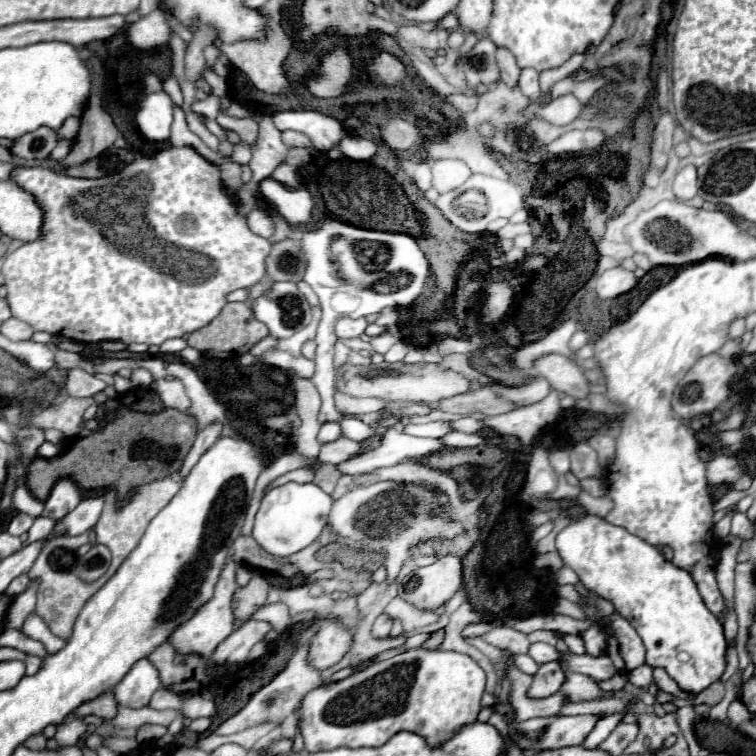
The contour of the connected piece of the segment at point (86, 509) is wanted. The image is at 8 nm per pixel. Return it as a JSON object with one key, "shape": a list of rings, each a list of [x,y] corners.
{"shape":[[[89,497],[83,499],[61,523],[57,523],[55,535],[67,533],[67,535],[79,535],[85,533],[87,529],[91,529],[103,509],[103,497]]]}

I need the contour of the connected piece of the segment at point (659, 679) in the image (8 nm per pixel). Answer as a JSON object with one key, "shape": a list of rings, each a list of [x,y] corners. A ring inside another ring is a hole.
{"shape":[[[655,668],[653,670],[653,679],[658,688],[661,689],[661,691],[665,691],[665,693],[671,693],[671,695],[681,697],[681,699],[687,699],[687,701],[693,701],[693,699],[695,699],[695,695],[689,695],[689,693],[681,691],[681,689],[677,687],[677,683],[667,675],[667,671],[663,668]]]}

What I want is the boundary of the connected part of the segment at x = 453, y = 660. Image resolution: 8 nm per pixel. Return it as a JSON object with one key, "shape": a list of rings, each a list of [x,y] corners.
{"shape":[[[409,649],[393,659],[387,659],[387,661],[381,661],[381,663],[375,663],[351,677],[345,677],[341,681],[335,681],[335,683],[329,683],[329,685],[321,685],[313,691],[309,691],[303,699],[303,705],[301,705],[301,735],[305,739],[305,751],[331,751],[331,749],[337,749],[337,747],[381,747],[391,735],[395,735],[397,731],[417,731],[419,735],[425,735],[425,739],[429,739],[429,743],[441,743],[441,739],[449,739],[449,735],[453,735],[453,731],[457,727],[461,727],[461,723],[471,723],[477,719],[479,711],[481,711],[481,697],[485,693],[485,671],[479,667],[477,661],[473,661],[469,655],[463,655],[463,653],[455,653],[455,651],[441,651],[441,649],[435,649],[435,651],[429,651],[429,649]]]}

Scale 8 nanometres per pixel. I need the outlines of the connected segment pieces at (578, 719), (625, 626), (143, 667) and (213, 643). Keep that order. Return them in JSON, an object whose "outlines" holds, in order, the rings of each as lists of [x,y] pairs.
{"outlines":[[[[605,715],[529,719],[529,721],[513,725],[509,737],[525,751],[581,745],[587,739],[587,735],[593,731],[595,723],[603,717]]],[[[621,615],[611,617],[611,625],[605,629],[609,635],[607,653],[619,671],[633,671],[645,661],[645,647],[637,631]]],[[[141,659],[141,663],[135,663],[129,675],[125,675],[125,679],[113,687],[113,693],[121,707],[145,707],[159,687],[159,671],[149,659]]],[[[229,559],[229,563],[225,565],[221,579],[215,587],[215,595],[209,603],[205,603],[205,607],[201,607],[201,611],[197,611],[197,615],[193,615],[193,619],[189,619],[189,623],[185,623],[185,627],[177,627],[177,631],[171,635],[171,641],[177,649],[177,653],[197,653],[203,659],[207,659],[207,667],[215,669],[215,663],[211,661],[217,645],[229,637],[235,629],[233,625],[233,613],[231,613],[231,597],[237,591],[237,583],[235,583],[235,571],[237,571],[237,563],[233,559]]]]}

